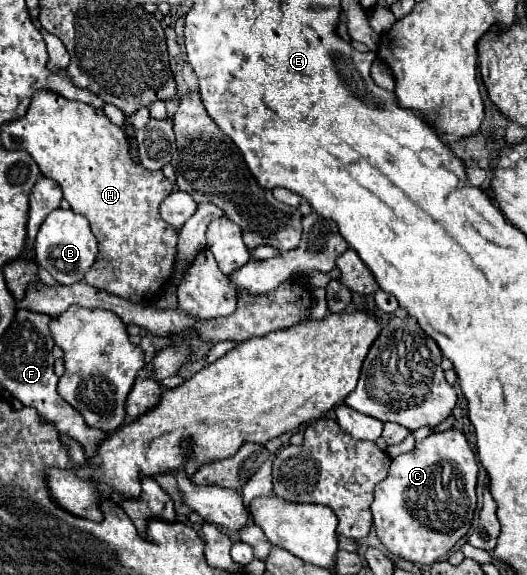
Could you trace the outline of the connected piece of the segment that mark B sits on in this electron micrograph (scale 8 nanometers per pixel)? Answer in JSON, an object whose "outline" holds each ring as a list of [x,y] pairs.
{"outline":[[[55,209],[49,213],[49,217],[43,221],[39,233],[37,233],[37,243],[35,243],[35,255],[37,263],[45,267],[55,281],[63,285],[71,285],[81,281],[89,271],[89,267],[95,263],[97,257],[97,239],[91,233],[89,221],[71,209]]]}

